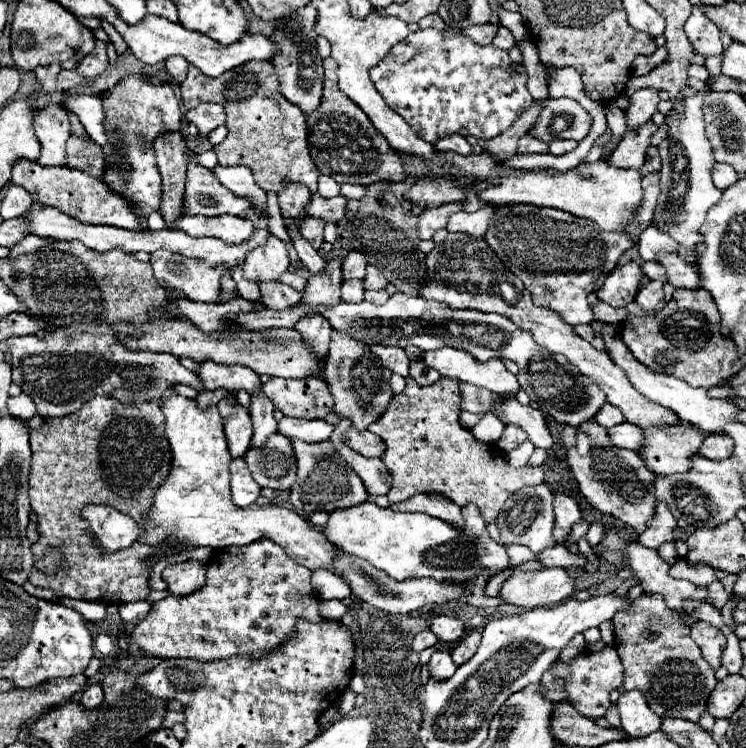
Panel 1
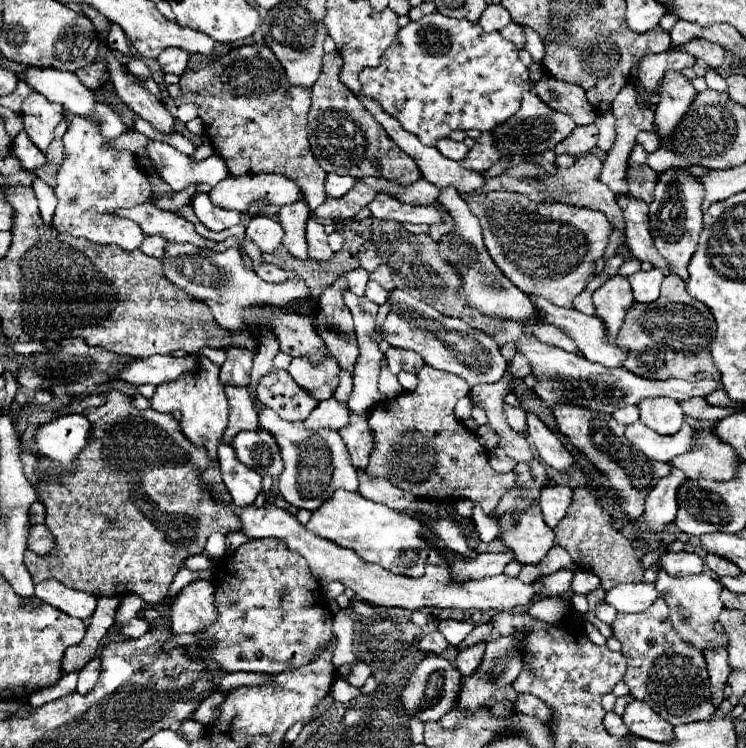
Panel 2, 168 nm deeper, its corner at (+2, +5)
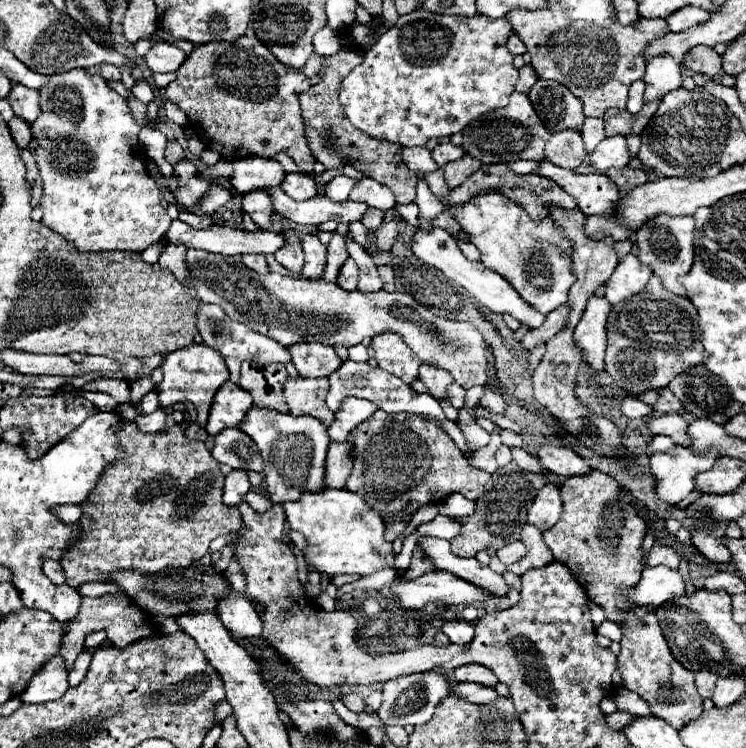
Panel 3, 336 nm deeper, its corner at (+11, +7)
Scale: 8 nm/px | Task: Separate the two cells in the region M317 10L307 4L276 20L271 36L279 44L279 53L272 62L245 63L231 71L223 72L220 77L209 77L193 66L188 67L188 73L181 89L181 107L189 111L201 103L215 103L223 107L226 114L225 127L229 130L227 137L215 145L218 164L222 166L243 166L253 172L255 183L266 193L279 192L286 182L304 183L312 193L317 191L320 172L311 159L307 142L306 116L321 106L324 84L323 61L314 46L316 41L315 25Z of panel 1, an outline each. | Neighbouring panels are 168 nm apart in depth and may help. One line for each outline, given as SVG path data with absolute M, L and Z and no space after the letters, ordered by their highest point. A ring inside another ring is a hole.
M307 4L276 20L275 29L271 36L279 44L279 53L272 61L273 68L278 75L279 93L288 102L299 107L299 110L306 116L321 106L323 95L324 69L322 63L324 58L320 57L316 46L314 46L317 37L316 20L317 10Z
M272 62L245 63L242 67L223 72L223 75L215 78L190 66L185 80L180 83L181 107L183 111L189 111L201 103L208 102L218 104L225 110L224 124L229 133L219 145L215 145L212 149L217 155L219 165L248 167L253 172L255 183L258 183L266 193L279 192L287 181L304 183L312 193L315 193L320 172L311 159L308 149L306 115L279 93L278 86L278 75Z

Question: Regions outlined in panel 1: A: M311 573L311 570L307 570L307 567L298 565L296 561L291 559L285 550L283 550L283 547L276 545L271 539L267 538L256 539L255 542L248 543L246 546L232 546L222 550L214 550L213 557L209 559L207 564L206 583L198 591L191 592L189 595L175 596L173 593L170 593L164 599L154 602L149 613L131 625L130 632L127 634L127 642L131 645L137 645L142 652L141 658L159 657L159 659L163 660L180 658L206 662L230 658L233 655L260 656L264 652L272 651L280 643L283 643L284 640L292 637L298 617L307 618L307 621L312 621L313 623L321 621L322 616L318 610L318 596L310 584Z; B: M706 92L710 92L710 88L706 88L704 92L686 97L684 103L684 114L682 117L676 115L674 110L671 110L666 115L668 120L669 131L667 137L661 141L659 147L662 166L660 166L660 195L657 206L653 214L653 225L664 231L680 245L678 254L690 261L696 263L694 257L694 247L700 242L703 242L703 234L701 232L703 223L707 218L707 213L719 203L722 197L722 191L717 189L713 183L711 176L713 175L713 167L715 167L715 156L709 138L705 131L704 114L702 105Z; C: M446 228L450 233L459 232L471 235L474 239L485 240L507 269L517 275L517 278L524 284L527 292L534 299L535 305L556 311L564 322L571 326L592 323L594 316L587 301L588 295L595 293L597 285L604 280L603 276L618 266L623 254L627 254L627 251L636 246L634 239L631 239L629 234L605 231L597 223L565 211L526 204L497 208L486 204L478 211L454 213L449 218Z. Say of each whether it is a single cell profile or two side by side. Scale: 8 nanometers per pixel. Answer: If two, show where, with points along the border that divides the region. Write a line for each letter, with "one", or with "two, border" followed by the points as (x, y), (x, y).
A: one
B: one
C: two, border (495, 208), (489, 230), (484, 239)

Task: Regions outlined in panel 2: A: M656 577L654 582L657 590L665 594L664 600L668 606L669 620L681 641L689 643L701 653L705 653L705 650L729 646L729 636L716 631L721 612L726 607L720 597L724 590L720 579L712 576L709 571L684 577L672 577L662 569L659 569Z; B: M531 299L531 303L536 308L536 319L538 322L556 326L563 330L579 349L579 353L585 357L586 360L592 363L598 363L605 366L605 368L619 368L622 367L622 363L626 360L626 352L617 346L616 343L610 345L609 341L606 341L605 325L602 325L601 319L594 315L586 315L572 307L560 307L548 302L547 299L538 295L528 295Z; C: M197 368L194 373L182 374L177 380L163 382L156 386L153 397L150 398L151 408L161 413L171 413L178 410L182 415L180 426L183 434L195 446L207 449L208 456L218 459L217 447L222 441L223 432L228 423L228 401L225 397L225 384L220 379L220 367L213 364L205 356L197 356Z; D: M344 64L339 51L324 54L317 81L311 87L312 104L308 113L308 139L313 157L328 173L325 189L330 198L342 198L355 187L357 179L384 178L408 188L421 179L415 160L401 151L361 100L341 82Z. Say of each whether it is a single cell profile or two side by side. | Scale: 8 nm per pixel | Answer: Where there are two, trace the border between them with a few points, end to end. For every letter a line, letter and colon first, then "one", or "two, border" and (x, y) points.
A: one
B: one
C: one
D: two, border (328, 173), (334, 172), (358, 178)

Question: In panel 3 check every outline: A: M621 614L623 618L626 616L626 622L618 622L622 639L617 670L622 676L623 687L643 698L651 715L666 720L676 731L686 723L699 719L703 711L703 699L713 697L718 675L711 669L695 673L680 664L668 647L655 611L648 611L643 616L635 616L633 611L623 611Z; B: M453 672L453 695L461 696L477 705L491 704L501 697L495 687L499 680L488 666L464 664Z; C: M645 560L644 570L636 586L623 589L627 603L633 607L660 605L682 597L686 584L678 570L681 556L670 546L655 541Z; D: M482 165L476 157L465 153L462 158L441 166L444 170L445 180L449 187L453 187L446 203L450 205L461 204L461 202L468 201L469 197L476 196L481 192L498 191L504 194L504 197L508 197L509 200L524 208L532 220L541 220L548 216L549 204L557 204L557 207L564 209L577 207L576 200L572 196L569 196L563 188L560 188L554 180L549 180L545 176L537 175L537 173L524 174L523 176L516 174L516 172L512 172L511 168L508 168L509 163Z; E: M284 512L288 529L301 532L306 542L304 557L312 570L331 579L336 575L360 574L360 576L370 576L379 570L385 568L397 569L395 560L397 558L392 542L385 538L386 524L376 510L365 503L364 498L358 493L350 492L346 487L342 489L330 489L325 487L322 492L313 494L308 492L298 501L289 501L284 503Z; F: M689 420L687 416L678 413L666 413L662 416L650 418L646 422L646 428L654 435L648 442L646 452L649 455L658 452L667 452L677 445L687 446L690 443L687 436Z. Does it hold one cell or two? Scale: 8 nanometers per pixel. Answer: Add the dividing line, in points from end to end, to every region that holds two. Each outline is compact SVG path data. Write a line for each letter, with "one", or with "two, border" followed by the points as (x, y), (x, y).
A: two, border (695, 673), (695, 687), (697, 693), (703, 698)
B: two, border (454, 681), (475, 681), (494, 687)
C: two, border (646, 566), (663, 565), (677, 569)
D: two, border (482, 166), (462, 183), (453, 187)
E: one
F: two, border (654, 435), (665, 434), (676, 445)

